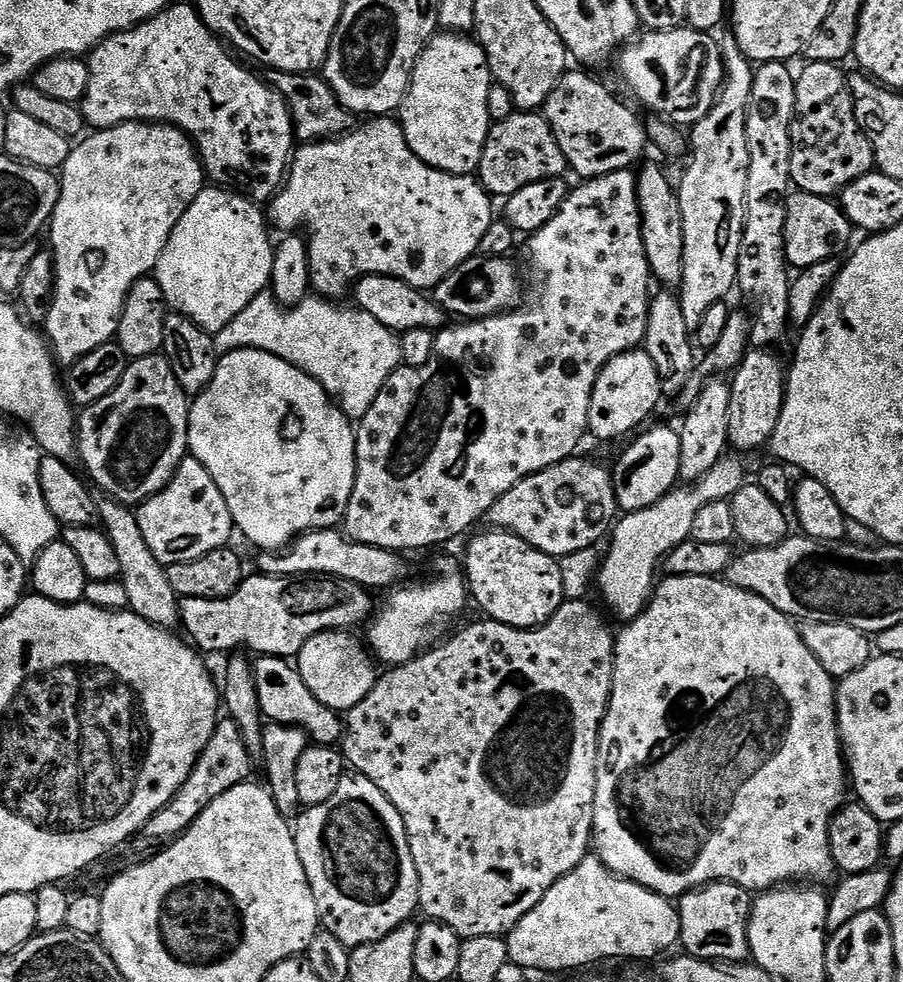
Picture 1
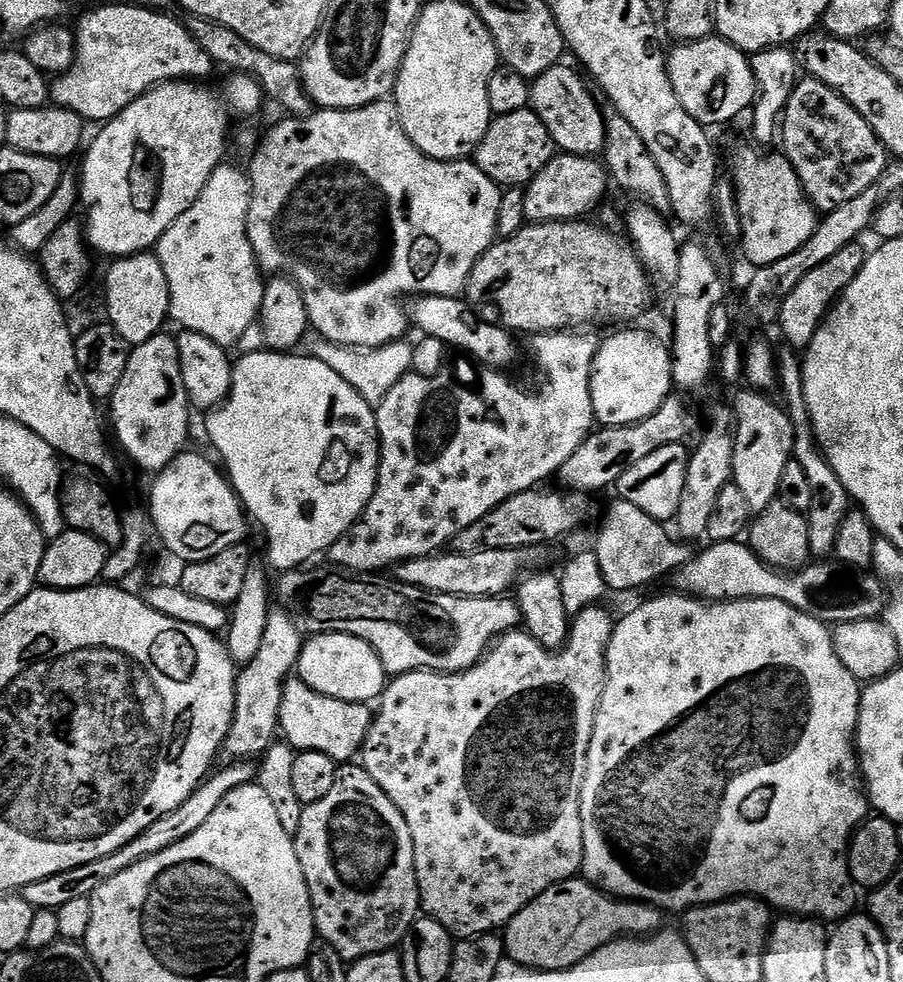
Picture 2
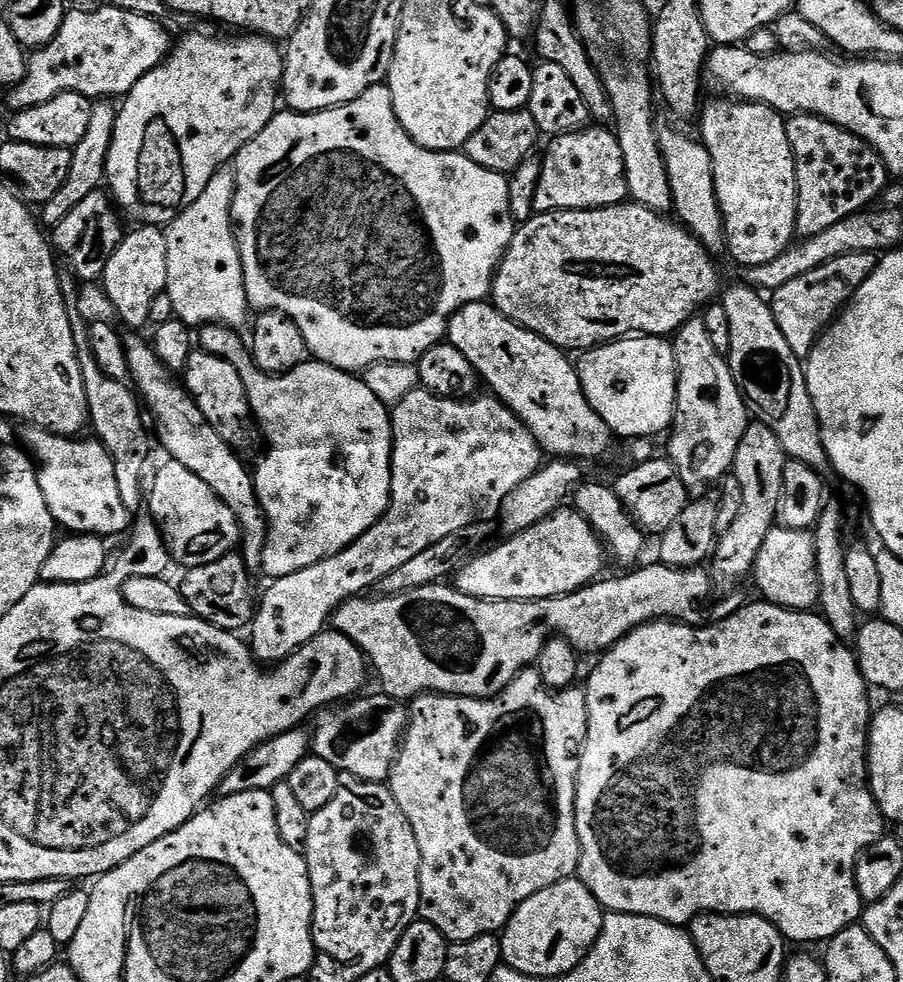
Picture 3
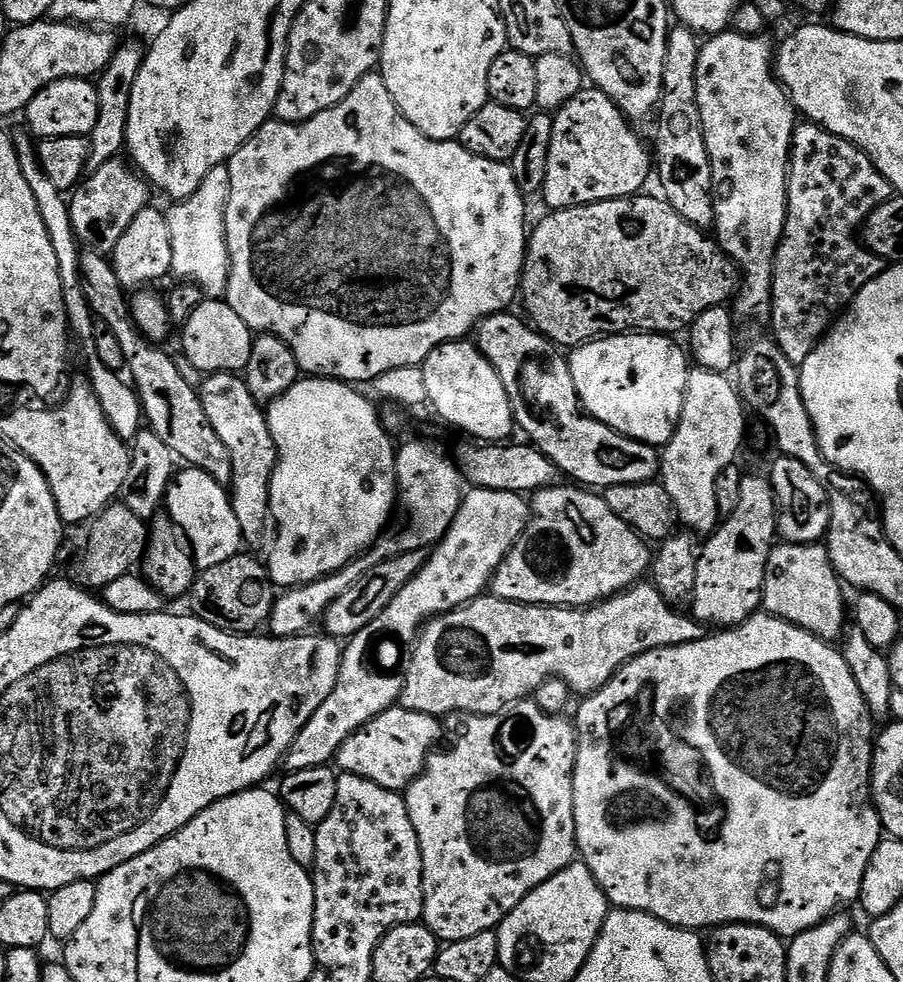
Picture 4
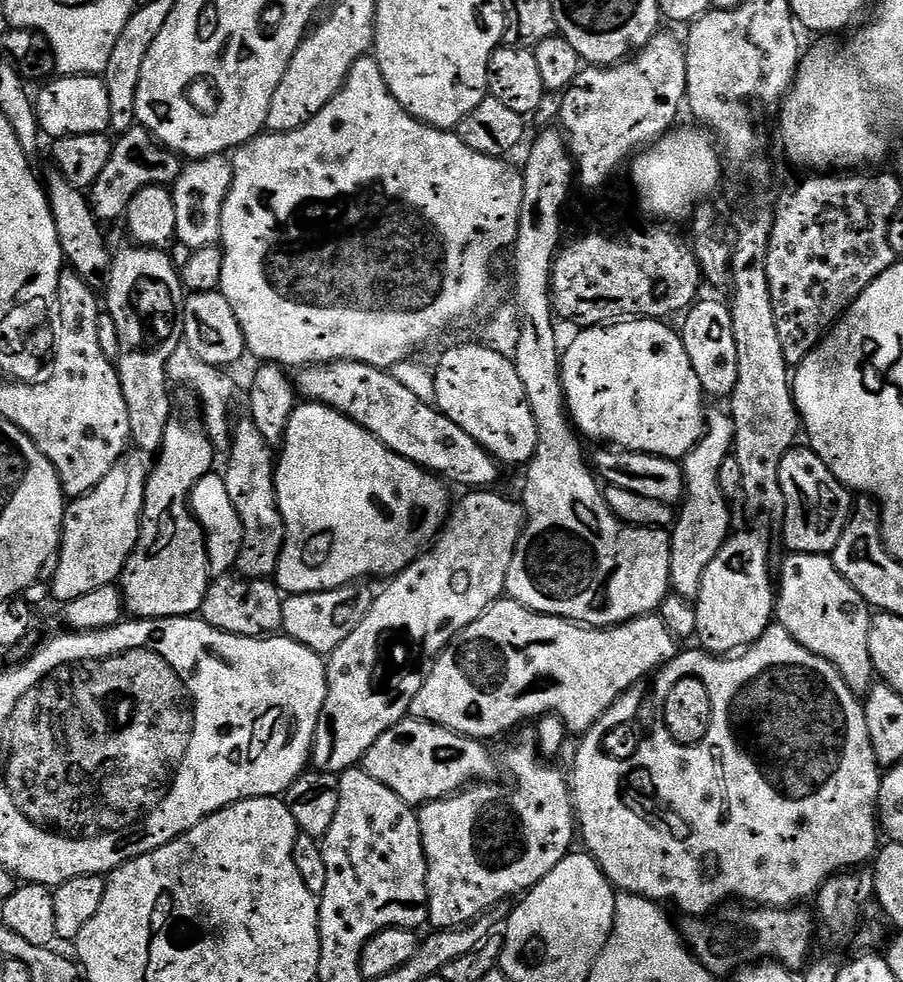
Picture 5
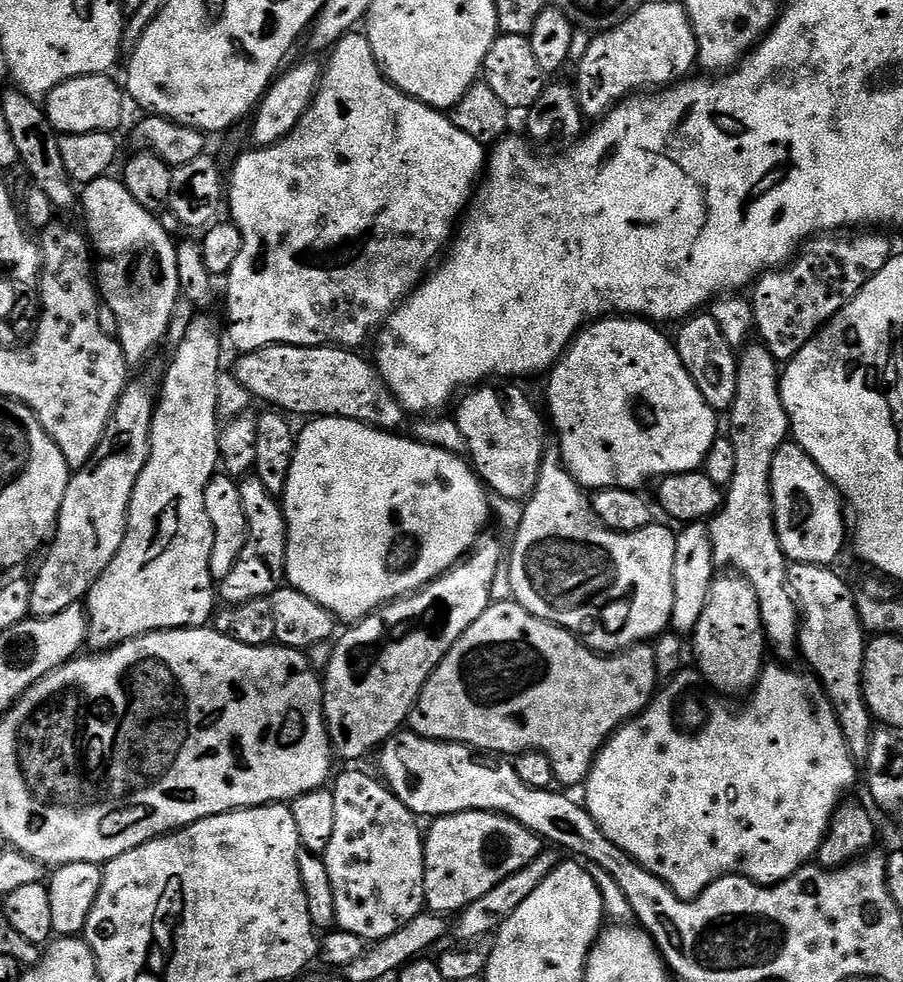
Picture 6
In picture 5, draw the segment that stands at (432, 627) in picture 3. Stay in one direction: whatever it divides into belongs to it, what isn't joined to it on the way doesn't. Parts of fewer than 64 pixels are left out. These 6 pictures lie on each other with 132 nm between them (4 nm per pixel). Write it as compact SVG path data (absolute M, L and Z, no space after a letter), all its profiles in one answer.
M501 598L477 620L470 622L470 626L463 628L431 661L422 690L418 690L410 712L415 719L439 724L481 742L491 741L491 736L500 736L503 732L511 733L520 726L515 724L523 720L532 722L549 714L558 717L569 733L583 734L591 730L610 706L614 706L618 697L659 672L677 651L676 637L666 630L658 614L639 616L624 624L615 624L613 628L598 629L574 624L561 616L532 612L517 600Z

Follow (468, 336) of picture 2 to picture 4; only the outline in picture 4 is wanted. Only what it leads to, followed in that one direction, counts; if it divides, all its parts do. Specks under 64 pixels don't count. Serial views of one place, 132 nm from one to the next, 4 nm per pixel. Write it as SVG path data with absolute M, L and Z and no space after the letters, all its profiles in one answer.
M505 310L487 316L480 321L474 332L474 343L485 358L498 370L502 378L502 386L506 386L506 394L510 394L510 402L514 410L517 429L525 432L532 447L538 449L550 462L560 468L561 473L569 481L592 490L603 490L610 486L630 486L645 484L656 480L660 475L661 453L651 444L643 444L629 436L618 434L610 426L598 422L593 416L584 411L578 390L574 386L574 374L570 374L568 356L557 345L547 340L537 332L531 323L511 316L511 311Z

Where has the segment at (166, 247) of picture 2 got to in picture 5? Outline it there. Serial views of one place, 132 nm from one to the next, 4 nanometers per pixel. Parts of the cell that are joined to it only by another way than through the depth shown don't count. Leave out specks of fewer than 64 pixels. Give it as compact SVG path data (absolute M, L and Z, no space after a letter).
M227 155L207 156L201 160L185 163L179 178L171 185L174 198L174 214L178 214L176 240L185 244L185 249L205 248L220 244L222 206L228 202L232 185L232 162Z

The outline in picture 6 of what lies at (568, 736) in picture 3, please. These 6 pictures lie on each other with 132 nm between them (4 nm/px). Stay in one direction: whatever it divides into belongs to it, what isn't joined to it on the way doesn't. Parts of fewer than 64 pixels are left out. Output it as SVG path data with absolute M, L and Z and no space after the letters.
M463 812L438 816L424 836L424 903L427 911L459 914L482 894L490 894L502 878L534 862L542 841L526 826L497 812Z

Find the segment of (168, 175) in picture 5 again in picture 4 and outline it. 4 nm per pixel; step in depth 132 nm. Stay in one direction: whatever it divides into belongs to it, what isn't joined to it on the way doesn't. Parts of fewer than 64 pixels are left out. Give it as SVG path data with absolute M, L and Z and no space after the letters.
M117 158L106 162L106 166L98 166L71 193L68 209L74 224L74 234L81 245L91 246L97 252L111 254L116 244L126 234L126 226L142 214L144 208L149 207L153 189L147 180L136 171L131 163Z

